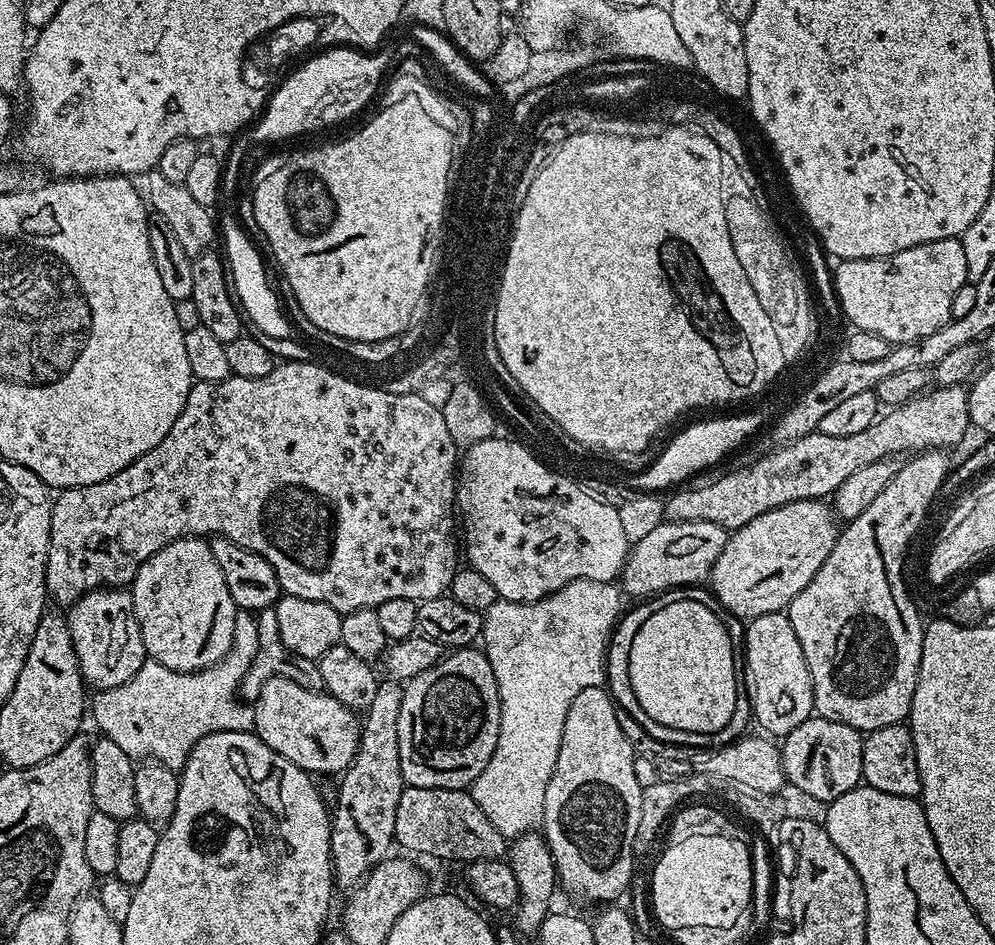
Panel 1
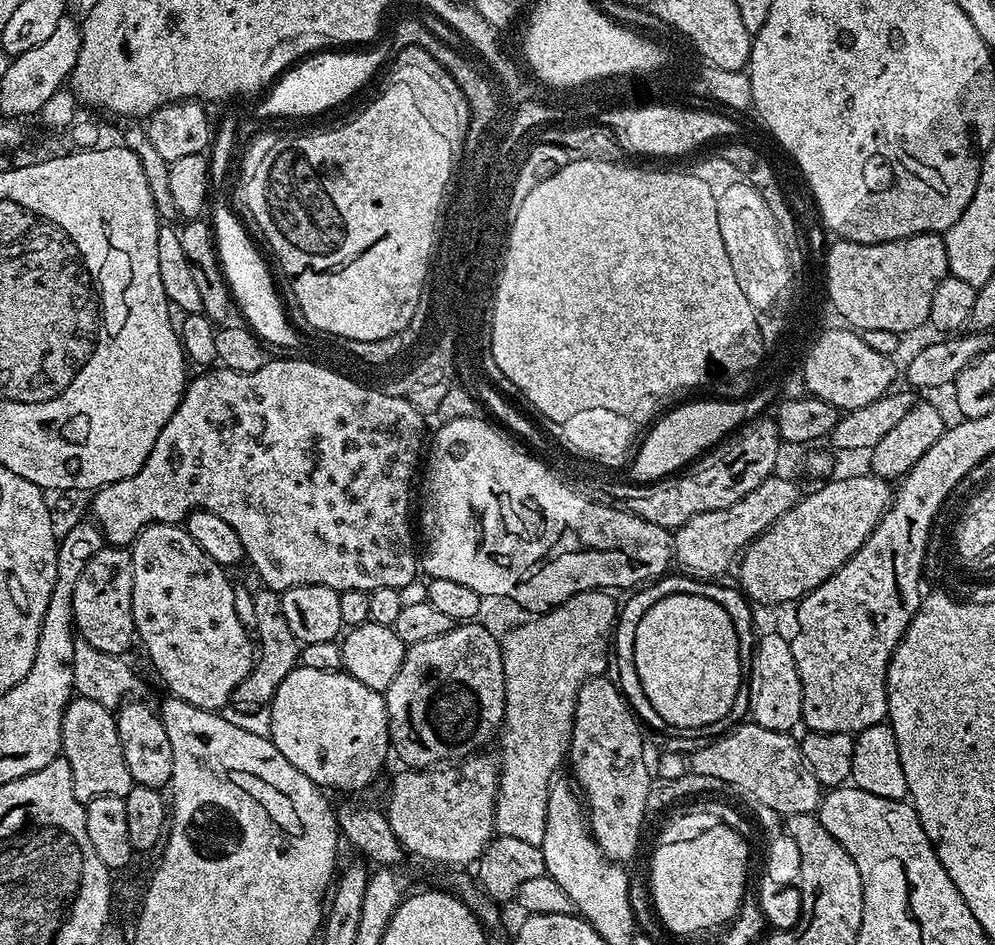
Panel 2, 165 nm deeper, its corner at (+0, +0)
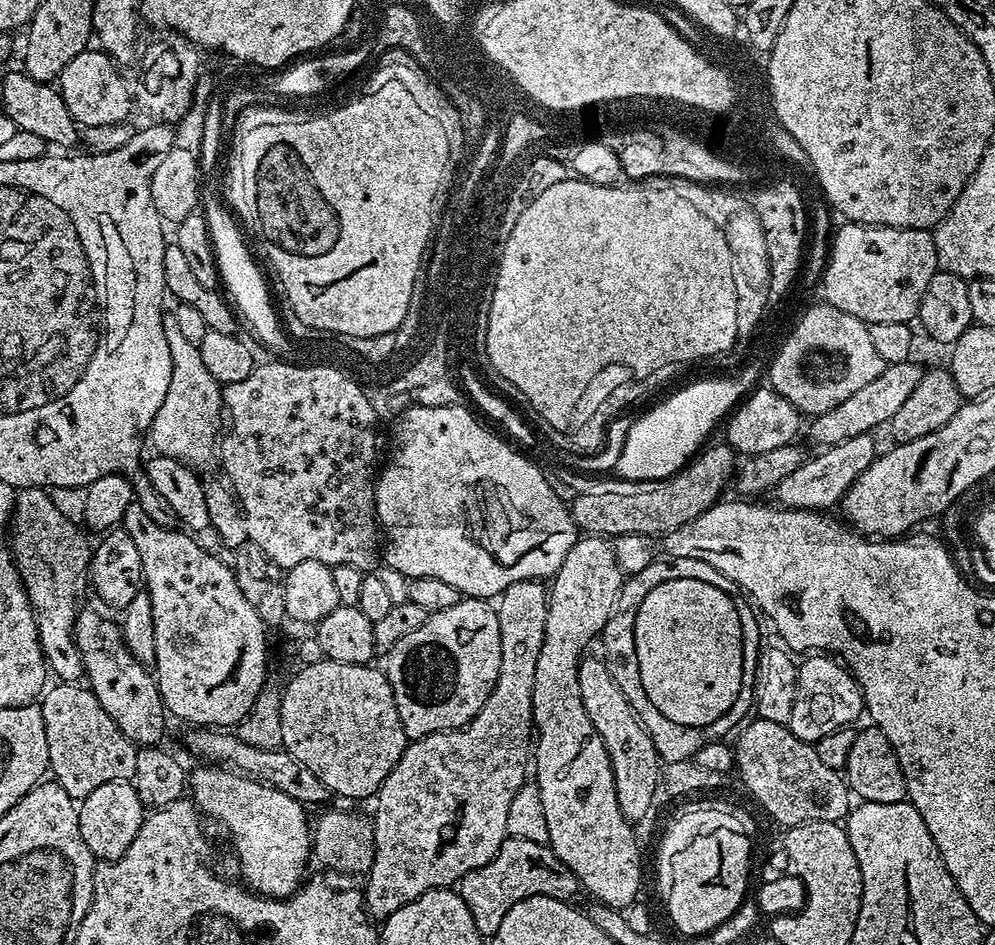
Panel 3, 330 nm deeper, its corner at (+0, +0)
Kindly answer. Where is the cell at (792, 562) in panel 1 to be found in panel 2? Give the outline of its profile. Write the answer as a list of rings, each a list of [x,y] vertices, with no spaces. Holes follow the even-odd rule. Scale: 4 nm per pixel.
[[[848,476],[845,480],[829,479],[821,488],[805,495],[782,518],[778,518],[760,536],[744,549],[738,560],[740,581],[738,587],[749,601],[760,604],[788,604],[799,601],[806,592],[812,592],[826,582],[863,544],[878,526],[894,495],[889,481],[880,476]]]

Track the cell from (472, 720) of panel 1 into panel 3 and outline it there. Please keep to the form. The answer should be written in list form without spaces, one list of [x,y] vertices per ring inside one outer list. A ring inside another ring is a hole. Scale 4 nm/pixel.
[[[461,598],[450,610],[431,613],[421,628],[402,638],[386,657],[386,675],[409,741],[470,723],[490,698],[501,662],[498,614],[487,599]]]

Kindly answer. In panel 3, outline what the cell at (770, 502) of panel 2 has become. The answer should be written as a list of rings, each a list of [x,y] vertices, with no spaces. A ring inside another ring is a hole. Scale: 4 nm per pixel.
[[[871,435],[850,438],[841,444],[825,447],[817,456],[809,455],[794,474],[782,478],[782,482],[774,489],[775,495],[780,495],[779,503],[785,508],[797,508],[807,512],[824,512],[839,505],[850,486],[870,466],[878,455],[878,447],[872,441]]]

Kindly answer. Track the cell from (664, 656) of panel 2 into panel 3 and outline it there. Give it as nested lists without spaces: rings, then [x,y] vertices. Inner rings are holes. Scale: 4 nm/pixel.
[[[687,574],[654,586],[638,610],[636,645],[642,686],[650,702],[654,702],[670,722],[700,729],[717,723],[736,702],[742,684],[742,626],[738,610],[734,610],[734,602],[723,587],[720,589],[708,580],[695,580]]]

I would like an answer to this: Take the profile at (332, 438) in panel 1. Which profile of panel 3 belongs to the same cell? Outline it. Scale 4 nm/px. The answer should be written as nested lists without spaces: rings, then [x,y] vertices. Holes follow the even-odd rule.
[[[257,363],[252,373],[242,382],[225,384],[222,388],[222,404],[226,409],[226,416],[232,419],[232,425],[227,425],[218,448],[224,452],[224,472],[228,475],[227,483],[230,485],[235,497],[240,501],[240,509],[246,518],[248,538],[253,540],[276,563],[277,569],[287,570],[298,566],[298,562],[313,560],[329,566],[349,564],[362,573],[372,574],[377,571],[376,563],[382,560],[382,532],[378,527],[376,518],[376,482],[378,479],[378,465],[380,460],[380,440],[376,437],[376,422],[378,415],[369,402],[365,389],[353,388],[344,376],[333,371],[324,371],[312,365],[297,364],[264,364]]]

